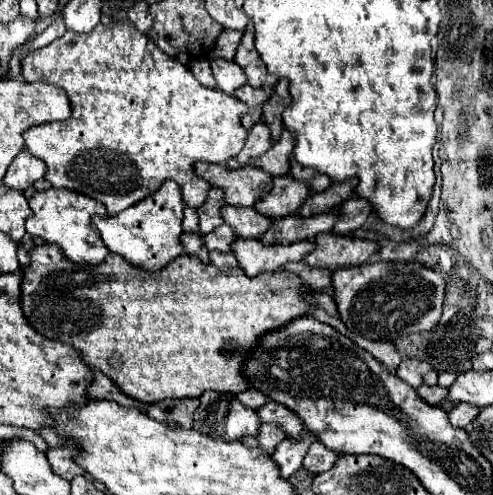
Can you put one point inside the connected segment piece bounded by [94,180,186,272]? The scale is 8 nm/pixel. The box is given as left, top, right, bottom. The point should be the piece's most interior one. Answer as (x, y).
(148, 234)

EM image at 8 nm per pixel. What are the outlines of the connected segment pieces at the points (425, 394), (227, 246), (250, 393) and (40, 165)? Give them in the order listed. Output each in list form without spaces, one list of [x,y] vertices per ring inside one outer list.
[[[422,384],[420,388],[416,388],[416,392],[428,404],[436,404],[436,406],[442,406],[446,402],[446,396],[448,396],[448,388],[442,388],[442,386],[426,386],[426,384]]]
[[[224,224],[222,228],[216,228],[214,232],[204,236],[208,250],[218,250],[218,252],[230,252],[232,250],[232,242],[236,238],[238,238],[236,232],[228,224]]]
[[[246,390],[246,392],[240,392],[238,394],[238,398],[240,398],[240,402],[242,404],[246,404],[248,408],[262,408],[266,402],[268,402],[268,396],[264,396],[260,390]]]
[[[22,150],[20,156],[16,156],[16,160],[12,160],[2,182],[14,190],[26,190],[36,180],[44,178],[44,174],[46,174],[46,164],[38,158],[34,158],[28,150]]]

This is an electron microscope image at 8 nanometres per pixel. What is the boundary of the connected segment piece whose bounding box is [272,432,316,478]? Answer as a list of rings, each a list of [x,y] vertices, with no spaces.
[[[310,432],[304,434],[304,438],[300,440],[294,440],[294,438],[284,438],[276,452],[272,454],[274,462],[280,466],[280,472],[282,472],[282,478],[290,478],[302,464],[310,444],[316,440],[316,436],[312,436]]]

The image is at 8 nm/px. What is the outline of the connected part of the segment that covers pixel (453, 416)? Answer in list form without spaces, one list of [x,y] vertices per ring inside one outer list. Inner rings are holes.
[[[456,404],[448,416],[450,416],[450,422],[466,422],[468,420],[468,408],[476,408],[472,404]]]

